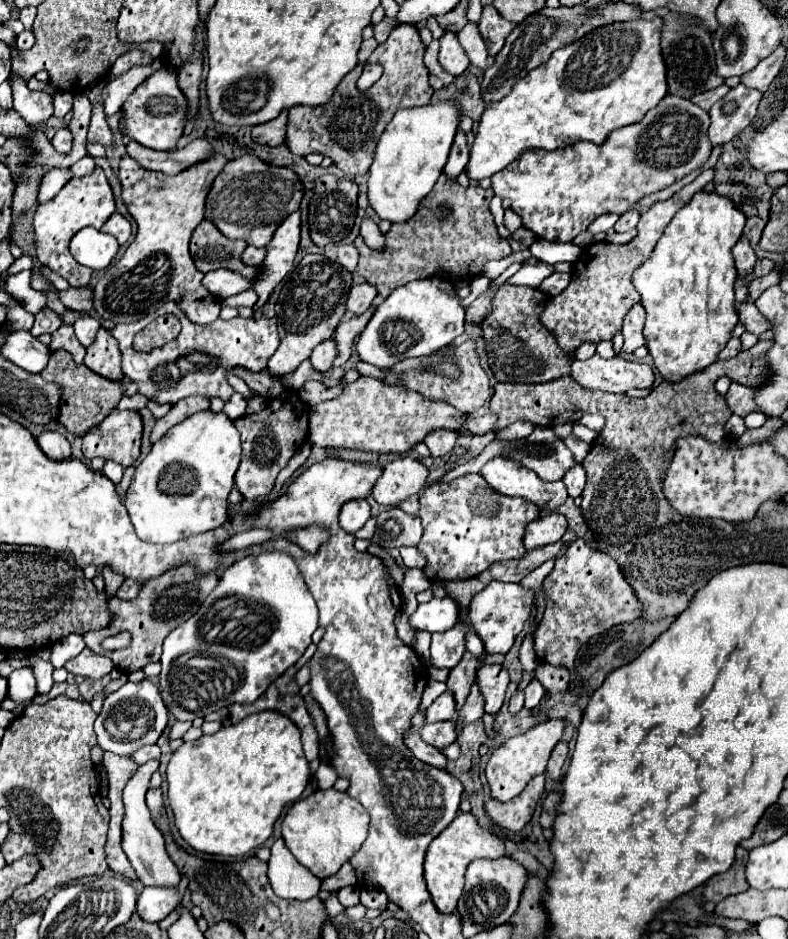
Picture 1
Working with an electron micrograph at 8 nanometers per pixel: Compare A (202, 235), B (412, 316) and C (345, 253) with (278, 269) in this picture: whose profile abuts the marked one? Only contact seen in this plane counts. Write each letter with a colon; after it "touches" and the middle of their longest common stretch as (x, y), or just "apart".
A: touches (258, 276)
B: apart
C: apart

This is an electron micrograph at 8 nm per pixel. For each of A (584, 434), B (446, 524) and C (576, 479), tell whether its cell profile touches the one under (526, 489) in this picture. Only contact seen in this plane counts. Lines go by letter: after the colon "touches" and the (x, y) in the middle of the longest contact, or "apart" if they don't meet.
A: apart
B: touches (508, 494)
C: touches (564, 487)

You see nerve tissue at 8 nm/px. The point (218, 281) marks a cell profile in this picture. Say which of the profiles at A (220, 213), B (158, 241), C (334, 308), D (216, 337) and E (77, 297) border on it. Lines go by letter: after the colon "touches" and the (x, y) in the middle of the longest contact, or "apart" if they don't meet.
A: apart
B: touches (207, 288)
C: apart
D: apart
E: apart

